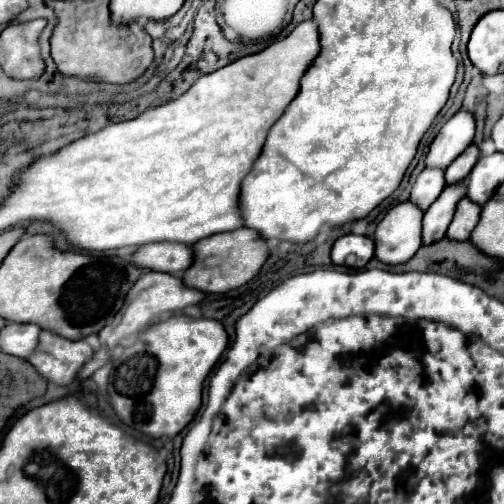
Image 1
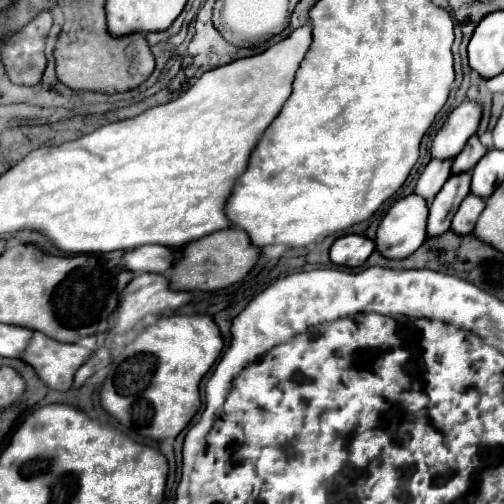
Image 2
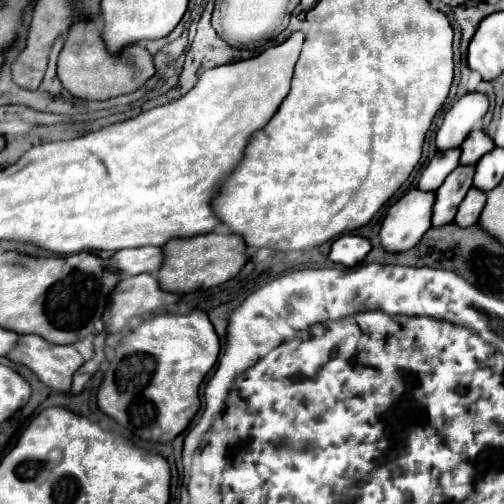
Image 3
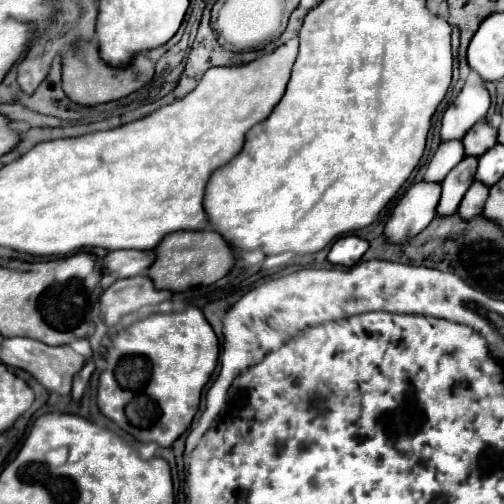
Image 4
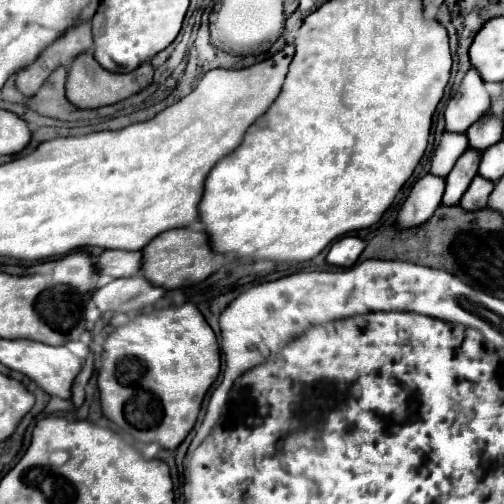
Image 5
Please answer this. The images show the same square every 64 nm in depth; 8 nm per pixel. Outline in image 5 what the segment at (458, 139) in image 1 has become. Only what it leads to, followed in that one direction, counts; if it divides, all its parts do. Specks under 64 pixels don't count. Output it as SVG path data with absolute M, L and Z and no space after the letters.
M470 68L456 92L456 96L446 106L446 130L466 132L480 116L490 110L490 96L484 88L484 80Z

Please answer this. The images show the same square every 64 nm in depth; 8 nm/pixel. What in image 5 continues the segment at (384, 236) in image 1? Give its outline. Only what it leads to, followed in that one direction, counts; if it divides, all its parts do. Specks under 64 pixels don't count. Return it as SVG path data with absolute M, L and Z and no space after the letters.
M426 174L420 178L406 202L402 204L402 210L398 214L398 226L400 228L412 228L422 222L426 222L432 212L442 204L444 194L444 178Z

